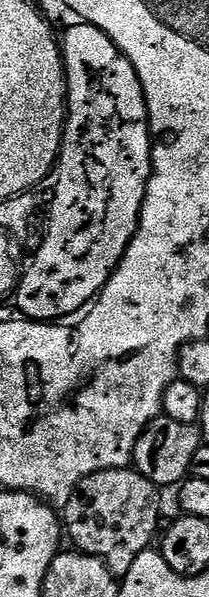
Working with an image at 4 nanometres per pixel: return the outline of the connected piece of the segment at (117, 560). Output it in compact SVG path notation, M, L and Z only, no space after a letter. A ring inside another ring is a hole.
M120 467L110 471L100 471L91 473L71 493L71 501L63 508L63 531L74 548L83 555L90 555L96 559L102 559L111 569L111 573L118 577L124 577L127 569L135 565L135 557L139 553L150 550L149 543L158 534L157 523L162 522L160 513L160 493L158 487L154 485L147 477L143 477L135 469L129 467Z

